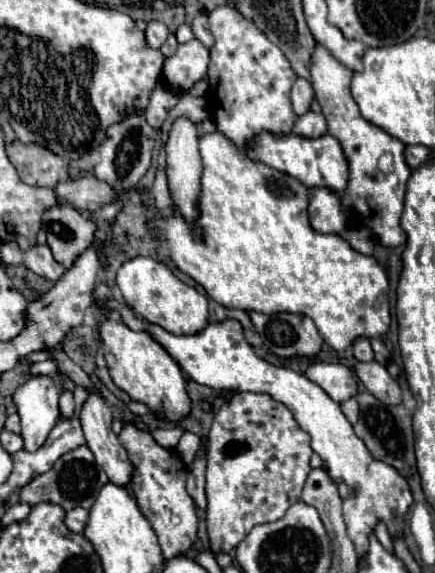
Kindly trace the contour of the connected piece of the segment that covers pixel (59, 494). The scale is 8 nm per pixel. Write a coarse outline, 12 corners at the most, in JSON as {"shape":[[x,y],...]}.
{"shape":[[88,447],[34,477],[20,501],[90,509],[106,473]]}

